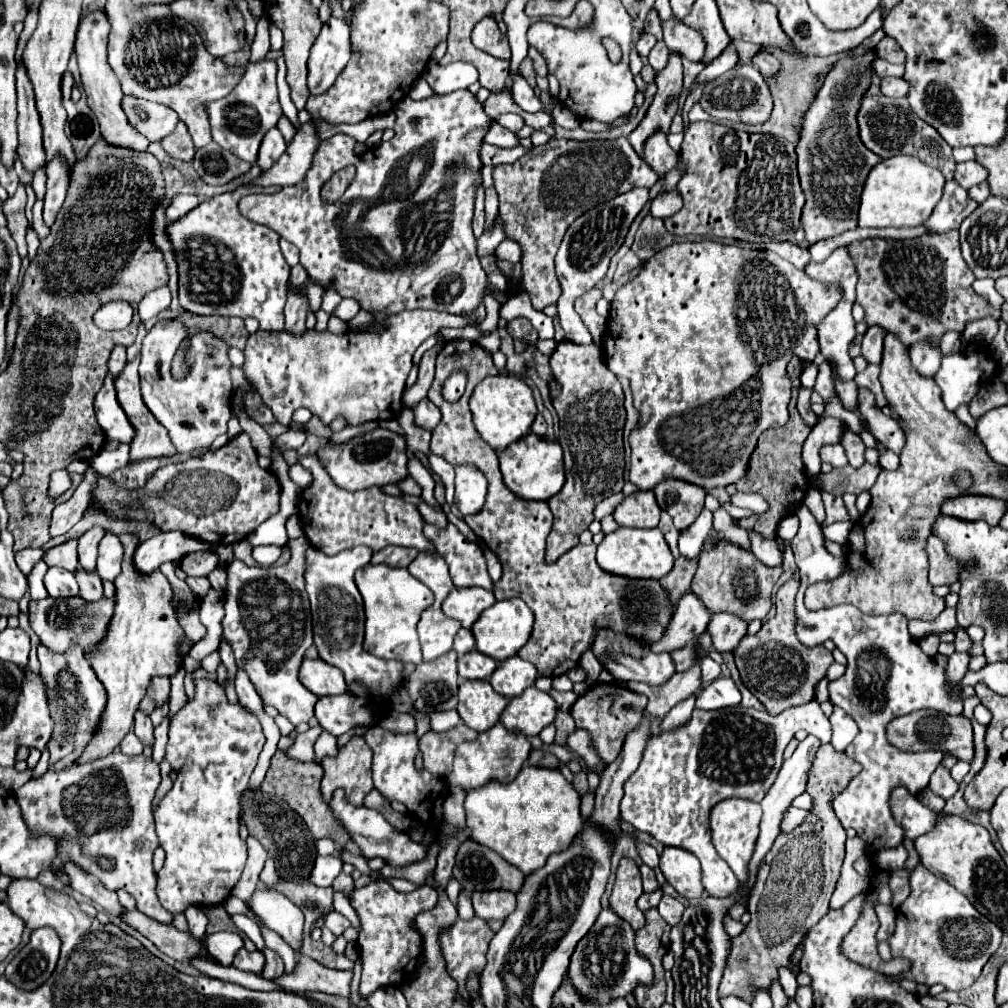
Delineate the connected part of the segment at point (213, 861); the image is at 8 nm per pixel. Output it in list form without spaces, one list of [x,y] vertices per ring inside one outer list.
[[[212,678],[194,680],[194,698],[170,718],[170,740],[166,744],[166,760],[176,772],[172,790],[158,804],[156,834],[160,846],[166,852],[164,868],[158,872],[156,894],[160,904],[176,914],[184,912],[188,906],[214,906],[230,896],[232,886],[238,882],[246,864],[246,842],[238,834],[240,800],[248,788],[248,778],[256,766],[258,754],[266,742],[260,722],[254,714],[244,710],[240,704],[228,704],[224,688]]]

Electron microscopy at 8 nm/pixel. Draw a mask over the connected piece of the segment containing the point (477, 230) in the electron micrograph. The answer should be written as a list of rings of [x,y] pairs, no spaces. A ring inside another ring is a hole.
[[[480,186],[476,192],[476,208],[474,208],[474,222],[472,222],[474,236],[480,238],[484,232],[484,188]]]

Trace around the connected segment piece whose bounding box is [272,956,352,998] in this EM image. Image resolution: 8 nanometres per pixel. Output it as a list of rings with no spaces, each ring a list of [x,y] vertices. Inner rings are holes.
[[[300,956],[296,962],[294,972],[282,974],[282,978],[274,978],[272,982],[282,986],[290,992],[324,992],[332,996],[344,996],[348,998],[348,986],[350,986],[352,972],[332,970],[318,962],[314,962],[308,956]]]

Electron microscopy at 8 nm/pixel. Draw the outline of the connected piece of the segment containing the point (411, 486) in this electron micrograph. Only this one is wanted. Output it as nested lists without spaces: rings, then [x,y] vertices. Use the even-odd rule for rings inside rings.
[[[408,476],[402,482],[399,482],[397,486],[405,494],[420,496],[422,493],[421,487],[414,481],[411,476]]]

